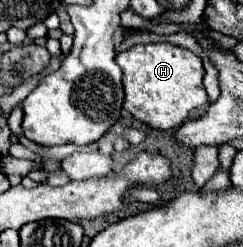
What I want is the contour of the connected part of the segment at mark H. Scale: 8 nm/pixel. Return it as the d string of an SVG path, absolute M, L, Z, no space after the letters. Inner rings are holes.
M167 42L157 44L137 44L115 56L115 62L123 70L125 102L123 108L133 114L133 118L159 130L177 130L191 110L207 102L207 92L203 88L205 68L199 56L187 48L179 48Z

